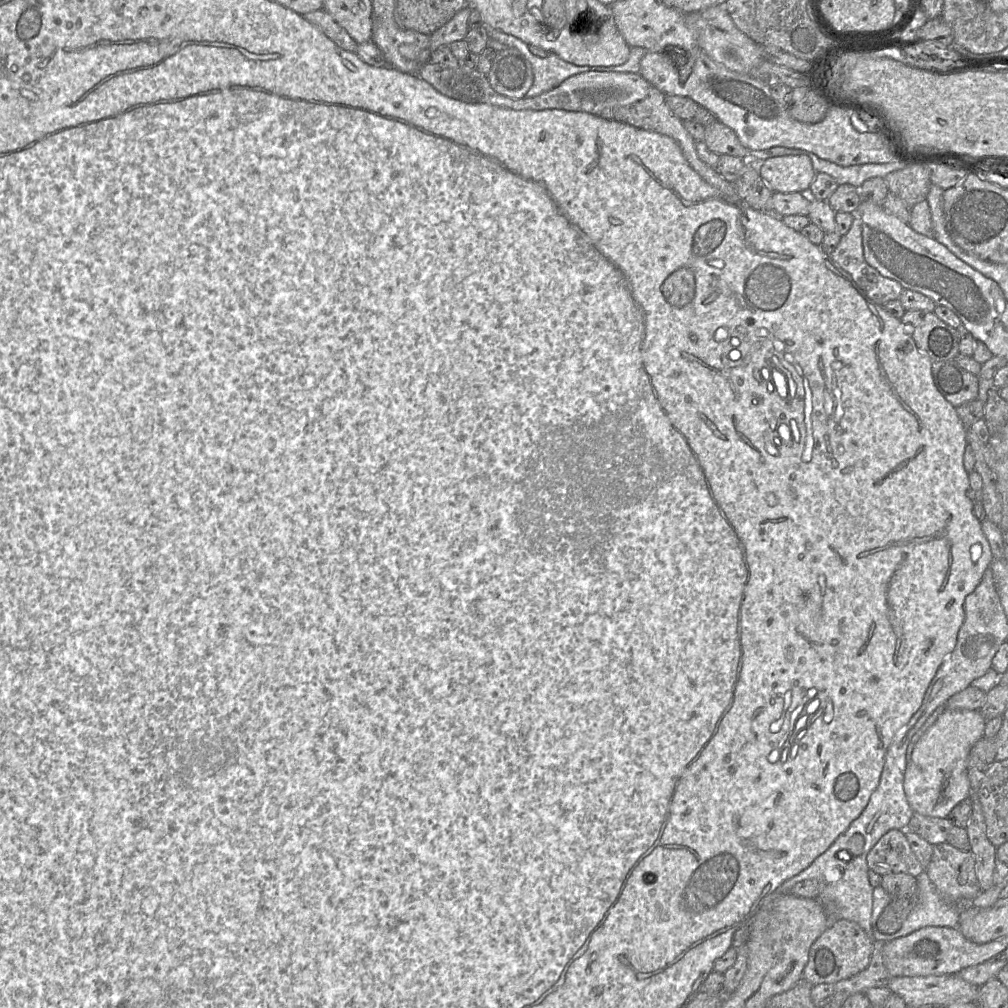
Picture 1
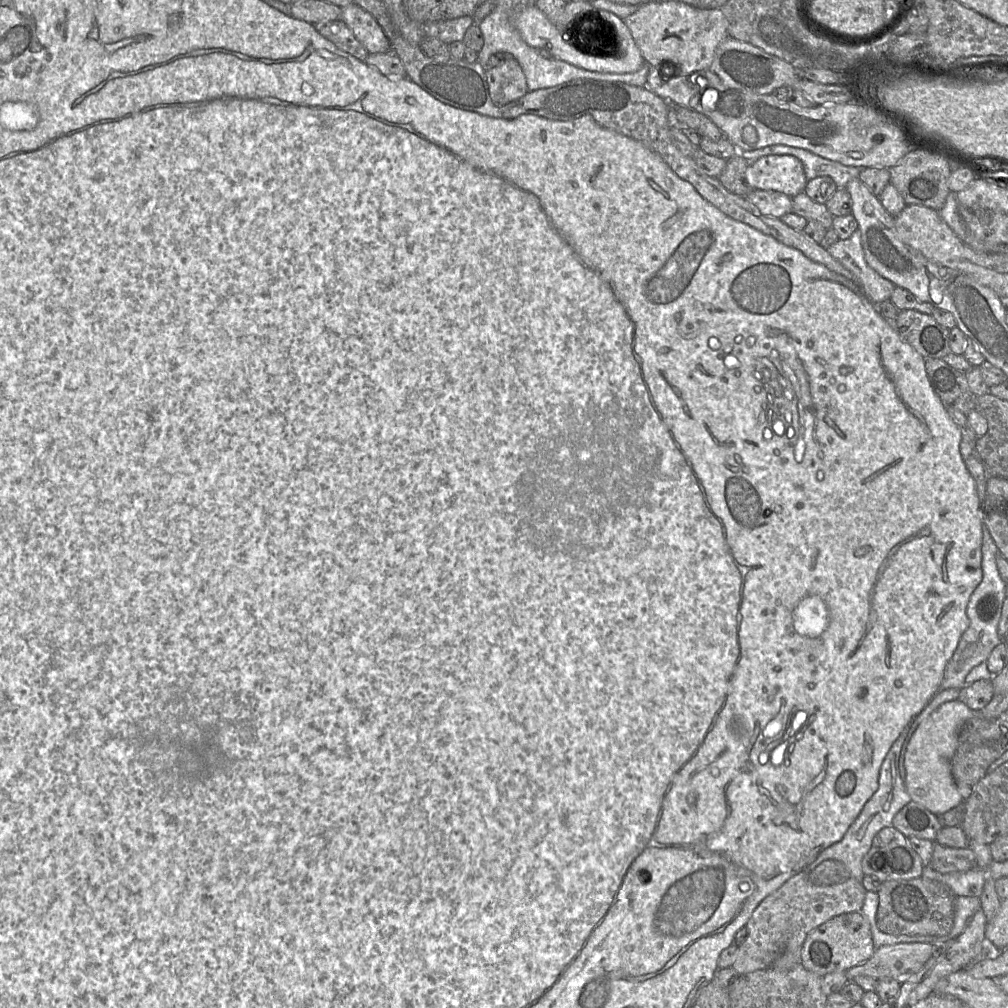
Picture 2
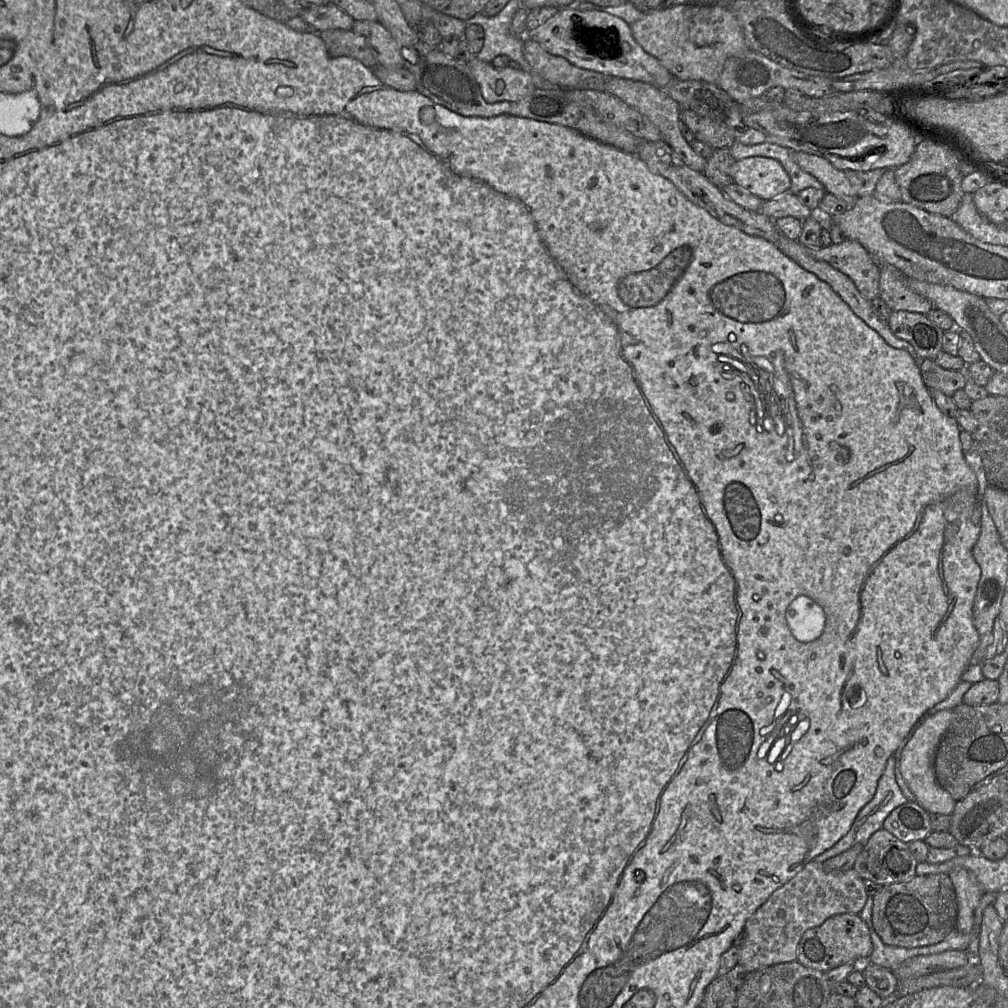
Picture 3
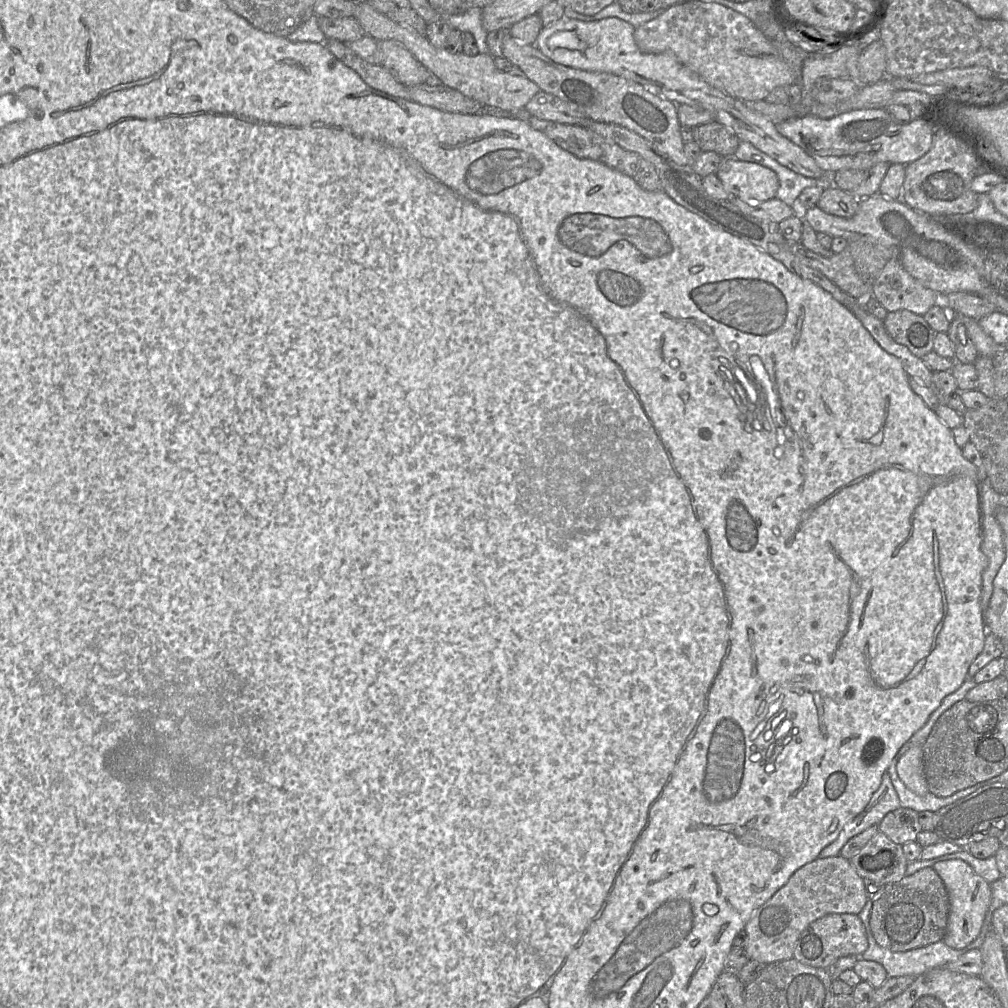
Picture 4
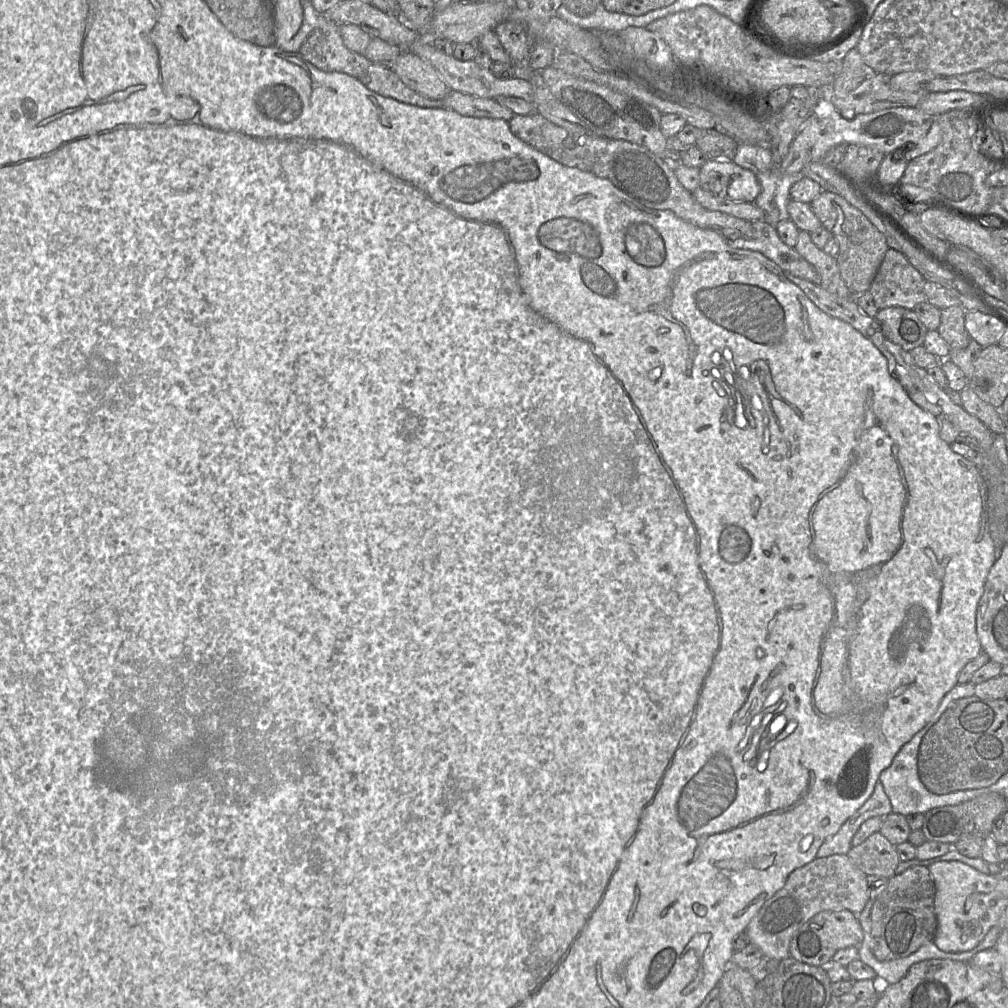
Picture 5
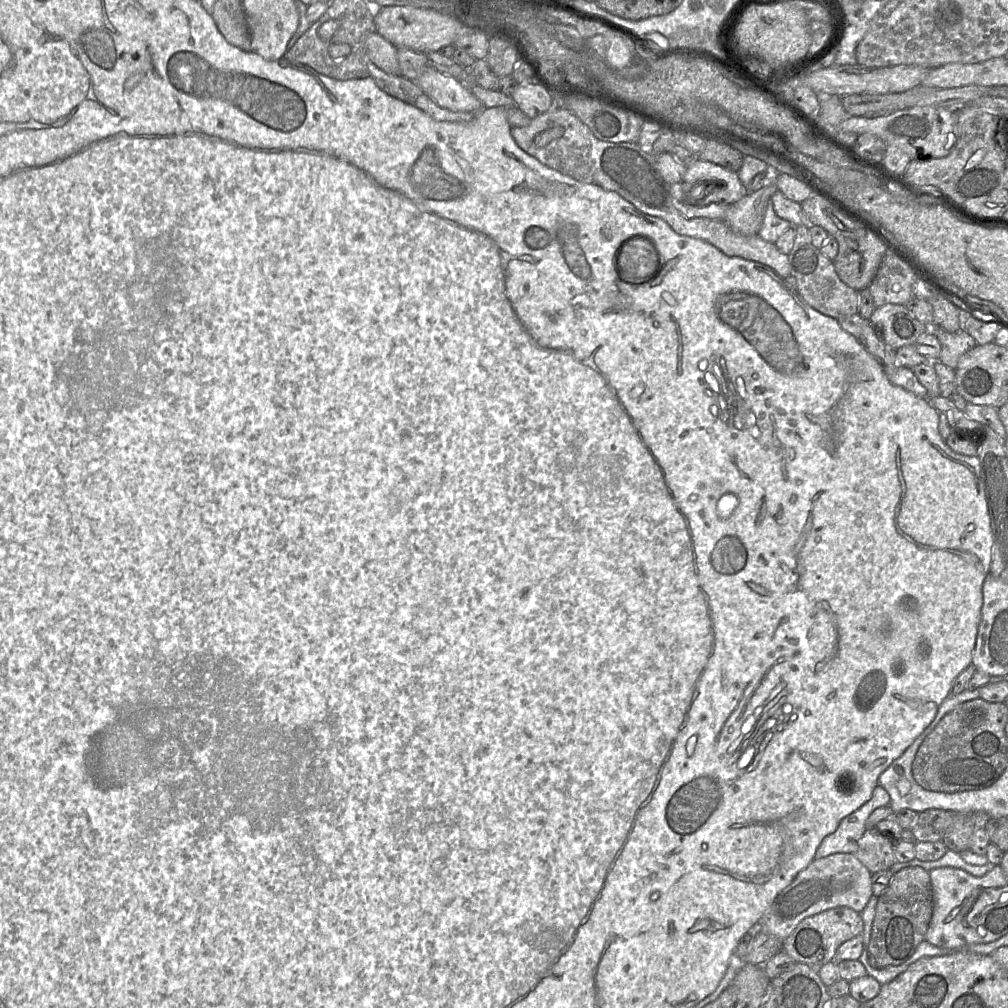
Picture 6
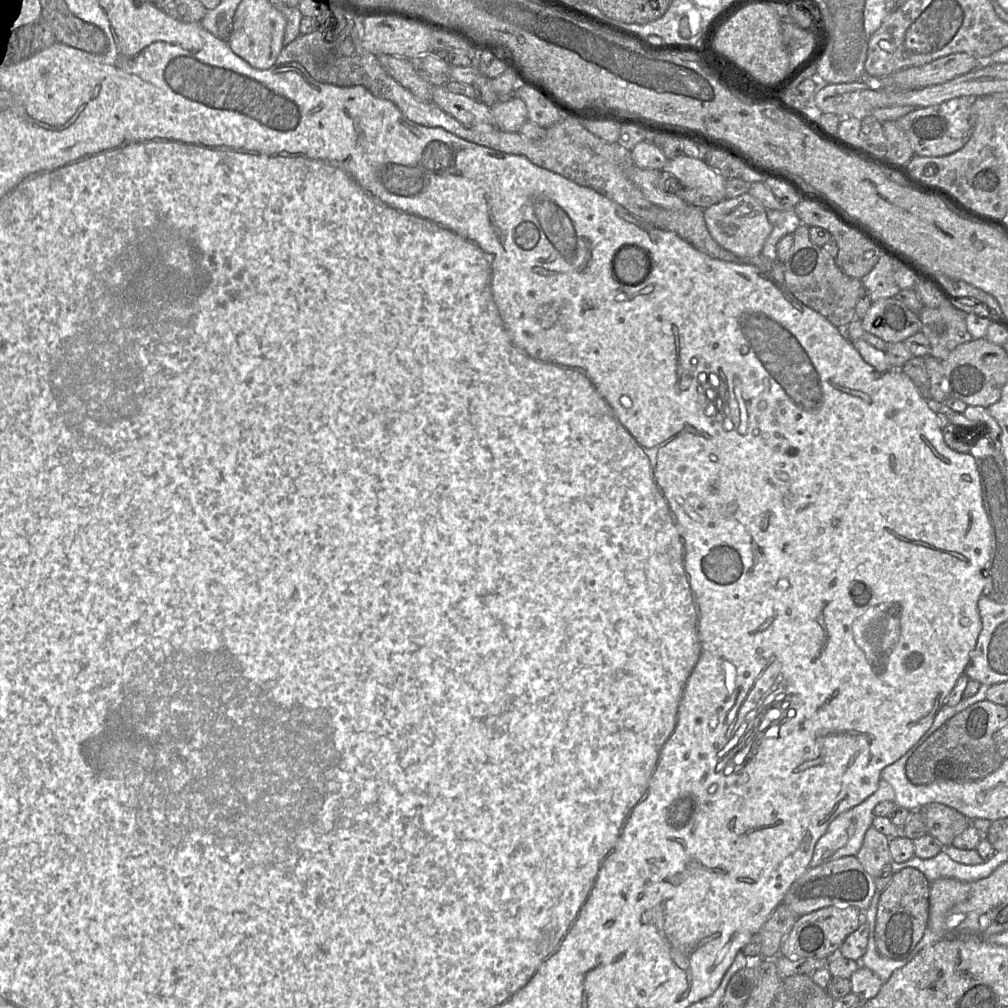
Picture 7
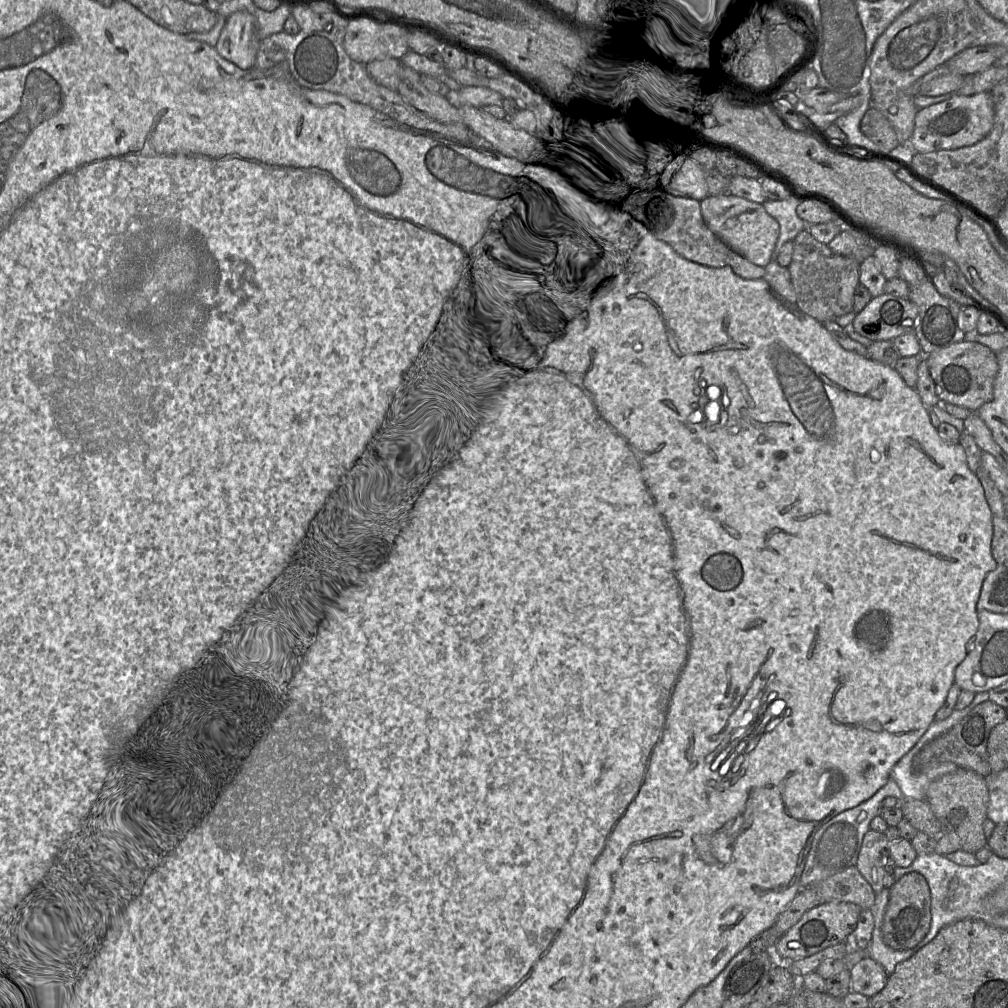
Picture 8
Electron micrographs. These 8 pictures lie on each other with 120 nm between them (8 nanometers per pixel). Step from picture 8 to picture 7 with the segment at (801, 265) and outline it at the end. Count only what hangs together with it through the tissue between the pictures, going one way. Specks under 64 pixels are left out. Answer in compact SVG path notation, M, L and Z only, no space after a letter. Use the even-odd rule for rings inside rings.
M801 224L793 235L791 254L784 263L786 288L795 298L823 315L834 326L847 327L856 316L856 304L862 287L861 279L844 274L837 266L835 258L810 240L808 226Z

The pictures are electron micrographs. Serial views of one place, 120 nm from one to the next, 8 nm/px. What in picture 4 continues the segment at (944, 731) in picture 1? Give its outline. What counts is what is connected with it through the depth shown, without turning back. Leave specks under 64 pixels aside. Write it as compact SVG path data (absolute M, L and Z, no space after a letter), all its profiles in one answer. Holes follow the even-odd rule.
M921 746L908 749L899 759L896 769L898 776L909 790L920 796L929 792L924 776Z

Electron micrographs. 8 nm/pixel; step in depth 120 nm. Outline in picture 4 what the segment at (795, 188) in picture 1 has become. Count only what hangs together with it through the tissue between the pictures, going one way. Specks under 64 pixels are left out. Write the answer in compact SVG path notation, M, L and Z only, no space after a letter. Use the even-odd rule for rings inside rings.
M724 158L716 174L723 188L743 201L764 202L776 196L777 174L758 163Z

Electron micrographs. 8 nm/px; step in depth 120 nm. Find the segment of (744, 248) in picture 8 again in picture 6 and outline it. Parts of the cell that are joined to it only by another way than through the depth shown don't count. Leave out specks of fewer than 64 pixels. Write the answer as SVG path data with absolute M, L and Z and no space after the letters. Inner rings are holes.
M771 184L747 194L729 205L723 221L736 233L758 235L768 202L776 191L776 184Z

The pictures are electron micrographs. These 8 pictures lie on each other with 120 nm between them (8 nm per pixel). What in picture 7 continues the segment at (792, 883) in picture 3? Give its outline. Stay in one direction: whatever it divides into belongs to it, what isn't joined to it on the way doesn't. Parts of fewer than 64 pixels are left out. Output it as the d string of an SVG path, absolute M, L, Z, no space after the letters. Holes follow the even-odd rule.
M846 856L809 868L791 885L782 904L788 906L797 916L829 906L855 907L865 912L876 890L874 878L866 872L856 856Z

